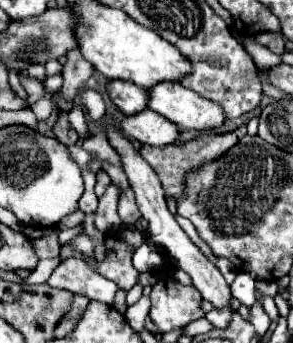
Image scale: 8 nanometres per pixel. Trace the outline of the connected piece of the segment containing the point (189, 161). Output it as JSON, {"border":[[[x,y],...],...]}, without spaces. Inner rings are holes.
{"border":[[[241,126],[239,130],[231,132],[231,134],[201,134],[199,138],[191,140],[191,142],[185,142],[183,146],[165,146],[165,148],[153,148],[153,146],[141,146],[141,156],[153,166],[153,170],[157,172],[161,184],[163,184],[163,190],[167,196],[171,198],[179,198],[183,196],[185,192],[185,176],[189,172],[195,172],[199,170],[203,164],[207,162],[213,162],[215,158],[221,158],[221,154],[225,154],[231,146],[235,146],[243,136],[247,134],[247,128]]]}

